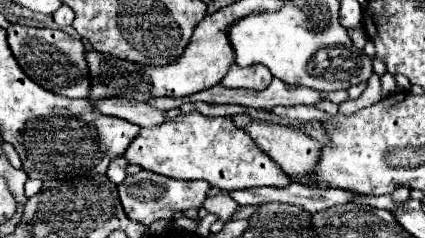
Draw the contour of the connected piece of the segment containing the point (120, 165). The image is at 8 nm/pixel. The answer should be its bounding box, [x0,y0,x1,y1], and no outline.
[108,157,128,185]

